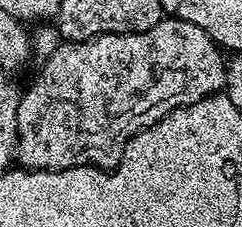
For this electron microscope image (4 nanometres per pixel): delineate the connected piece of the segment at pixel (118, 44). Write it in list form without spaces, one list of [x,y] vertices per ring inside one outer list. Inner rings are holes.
[[[165,17],[160,20],[158,25],[154,25],[154,29],[143,31],[142,33],[130,33],[129,35],[96,35],[92,39],[87,39],[81,43],[61,42],[58,49],[54,49],[54,53],[50,53],[48,59],[43,60],[40,72],[36,75],[36,80],[29,87],[23,88],[20,96],[20,104],[18,105],[18,137],[16,138],[16,153],[18,163],[21,168],[31,169],[34,171],[61,171],[62,169],[70,169],[71,167],[91,167],[96,169],[96,161],[88,159],[90,155],[94,157],[94,149],[90,153],[90,145],[96,143],[100,145],[102,139],[112,139],[116,133],[122,135],[124,129],[124,113],[128,113],[130,109],[138,107],[136,103],[142,99],[148,101],[148,97],[152,99],[150,103],[150,113],[154,121],[154,109],[158,109],[162,105],[162,117],[166,117],[174,109],[185,107],[188,103],[196,103],[199,99],[205,99],[208,95],[214,95],[224,90],[224,67],[225,56],[222,54],[221,48],[217,47],[216,42],[209,37],[208,32],[198,29],[198,25],[194,25],[190,21],[182,21],[181,19],[173,19]]]

